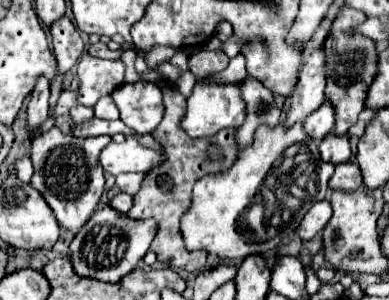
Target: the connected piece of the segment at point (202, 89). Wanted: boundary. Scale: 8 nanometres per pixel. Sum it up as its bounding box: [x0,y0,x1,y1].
[180,80,246,138]

